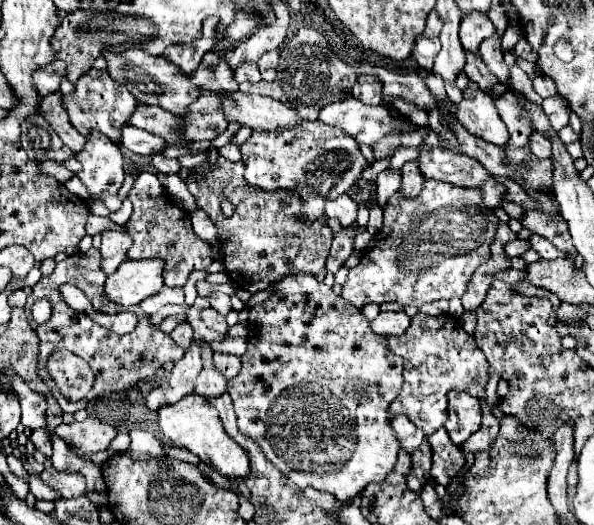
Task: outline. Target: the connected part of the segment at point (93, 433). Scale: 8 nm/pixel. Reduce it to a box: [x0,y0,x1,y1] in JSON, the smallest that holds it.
[57,419,117,455]

